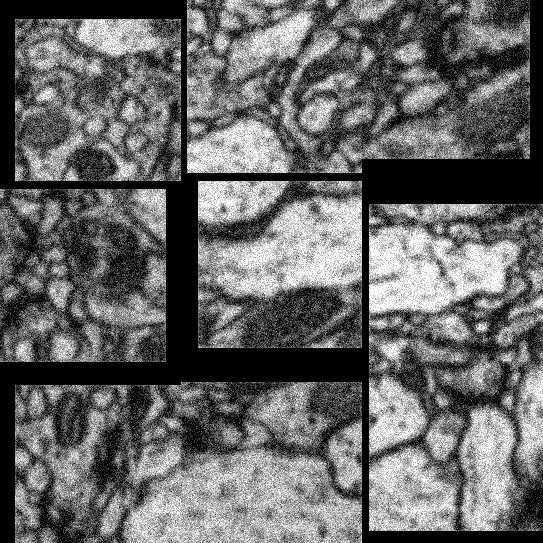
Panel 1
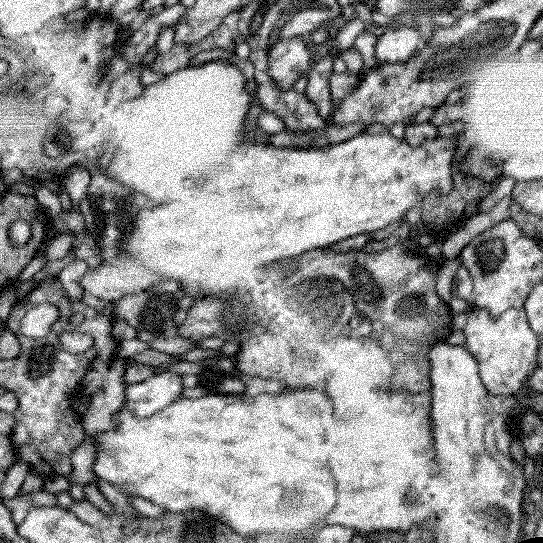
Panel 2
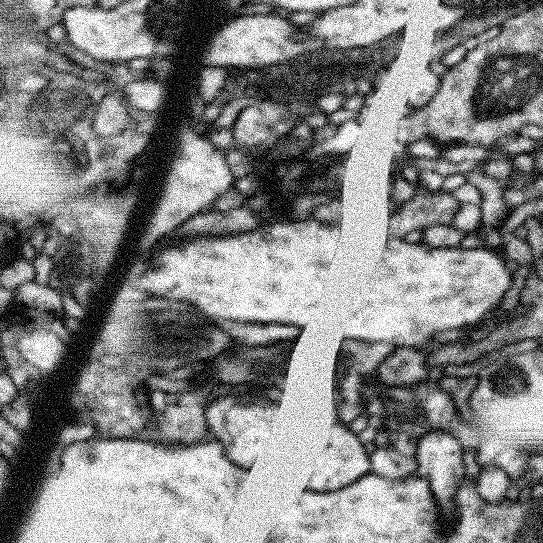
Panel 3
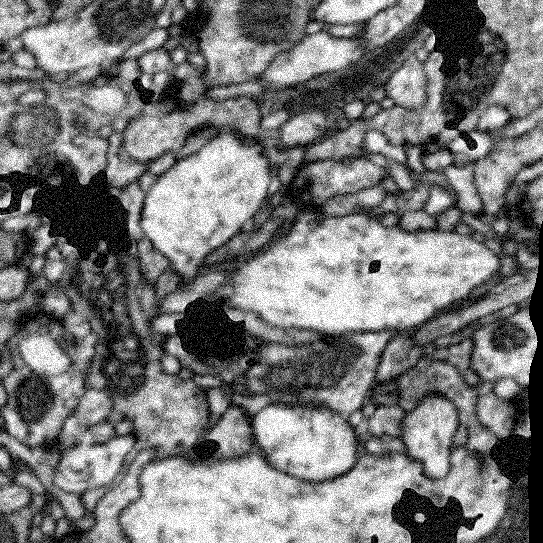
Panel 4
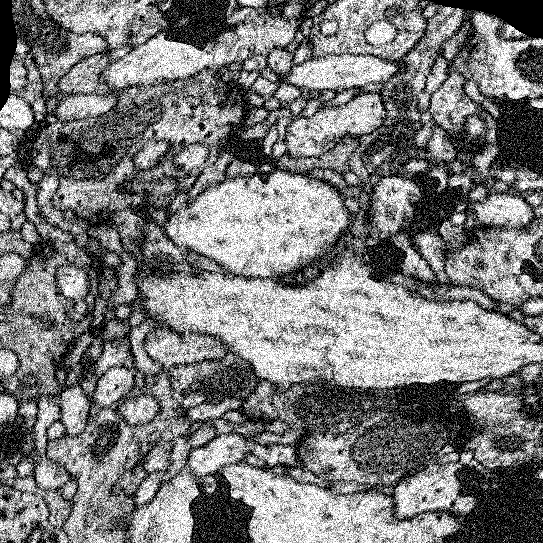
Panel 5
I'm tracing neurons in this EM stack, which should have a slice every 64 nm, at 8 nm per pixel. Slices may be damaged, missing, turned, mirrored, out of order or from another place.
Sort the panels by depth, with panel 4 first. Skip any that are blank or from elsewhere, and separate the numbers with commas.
4, 3, 1, 2, 5

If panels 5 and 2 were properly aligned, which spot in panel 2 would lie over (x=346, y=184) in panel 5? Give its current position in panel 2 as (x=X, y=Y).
(x=240, y=62)

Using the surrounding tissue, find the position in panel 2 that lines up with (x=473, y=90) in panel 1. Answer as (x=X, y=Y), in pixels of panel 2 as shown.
(x=444, y=37)

